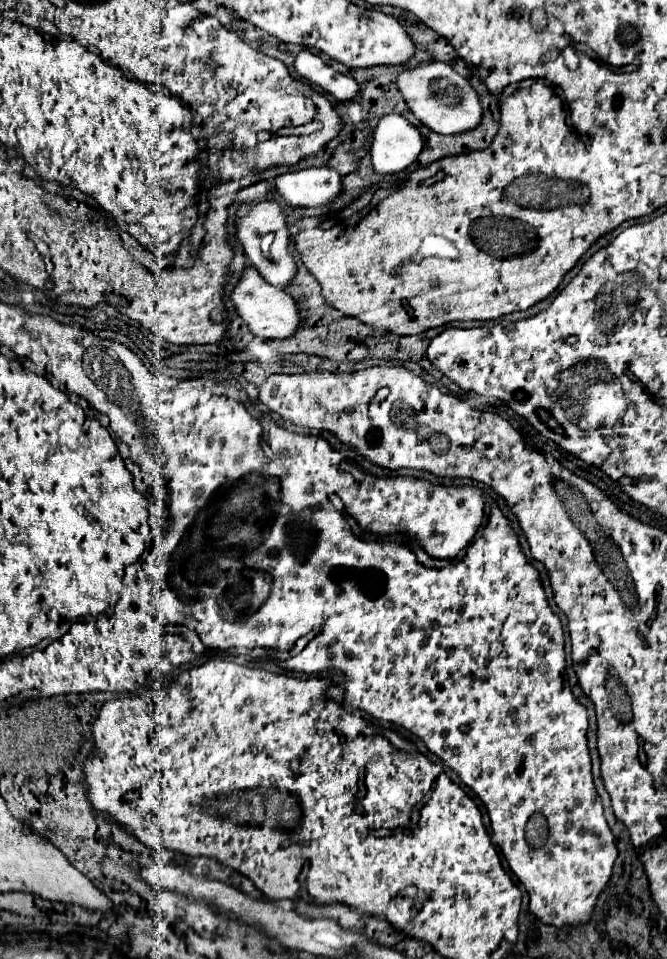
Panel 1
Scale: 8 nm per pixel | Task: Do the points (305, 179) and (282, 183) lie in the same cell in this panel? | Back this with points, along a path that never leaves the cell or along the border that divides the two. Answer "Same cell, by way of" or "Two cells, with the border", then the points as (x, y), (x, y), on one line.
Same cell, by way of (293, 178)

